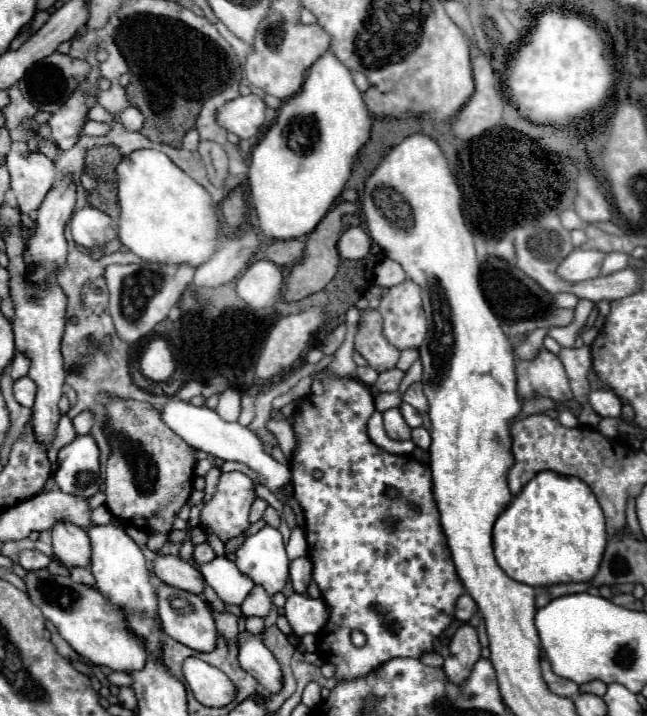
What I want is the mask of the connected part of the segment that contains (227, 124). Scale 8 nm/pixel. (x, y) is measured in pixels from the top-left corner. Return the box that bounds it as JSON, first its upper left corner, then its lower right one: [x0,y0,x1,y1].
[216,95,266,139]

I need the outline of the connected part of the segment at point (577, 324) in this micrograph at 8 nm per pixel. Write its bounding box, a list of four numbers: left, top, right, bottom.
[548,321,586,347]

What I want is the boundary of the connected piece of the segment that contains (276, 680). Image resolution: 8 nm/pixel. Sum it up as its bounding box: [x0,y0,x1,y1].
[238,633,284,697]

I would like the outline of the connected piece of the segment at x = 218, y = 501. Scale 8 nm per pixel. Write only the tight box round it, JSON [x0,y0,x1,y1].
[200,473,254,541]

